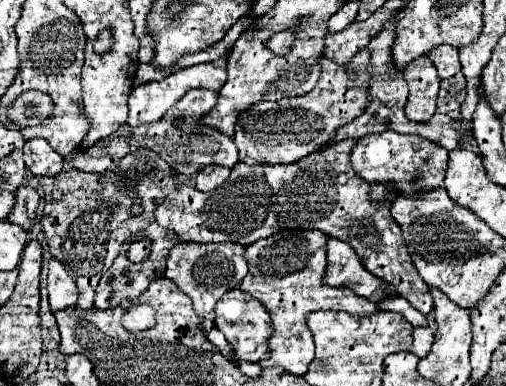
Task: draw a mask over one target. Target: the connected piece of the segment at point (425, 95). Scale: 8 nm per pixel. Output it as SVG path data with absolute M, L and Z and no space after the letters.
M428 57L412 61L404 71L410 95L406 103L406 117L414 121L428 121L436 113L436 97L440 77Z

